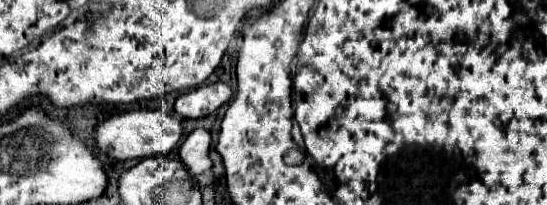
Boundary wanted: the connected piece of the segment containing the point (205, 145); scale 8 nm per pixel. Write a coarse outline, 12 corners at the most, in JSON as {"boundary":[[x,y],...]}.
{"boundary":[[194,129],[178,155],[192,175],[212,167],[210,133]]}

